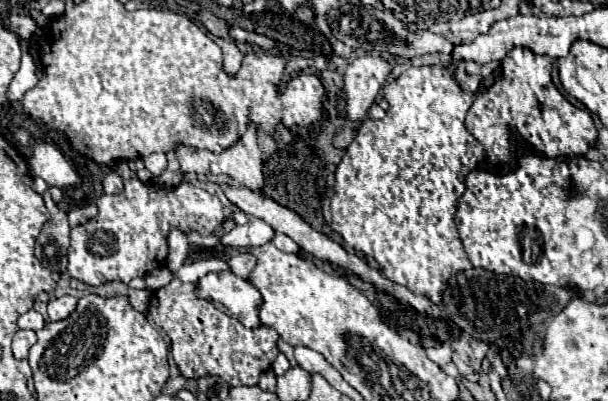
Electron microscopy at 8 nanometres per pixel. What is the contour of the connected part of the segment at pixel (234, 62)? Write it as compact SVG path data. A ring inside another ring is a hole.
M209 32L207 34L223 49L223 67L225 67L225 71L229 75L235 75L239 71L239 67L241 67L241 59L243 59L243 53L235 45L235 41L213 36Z

